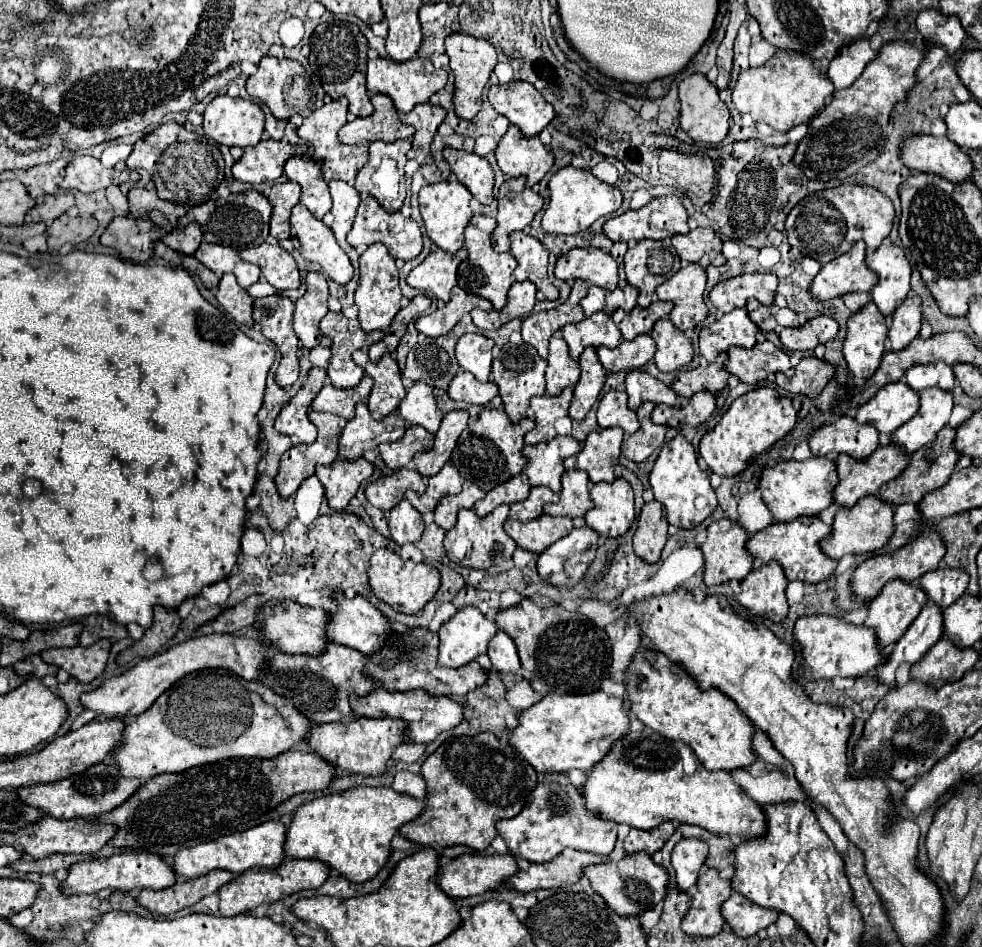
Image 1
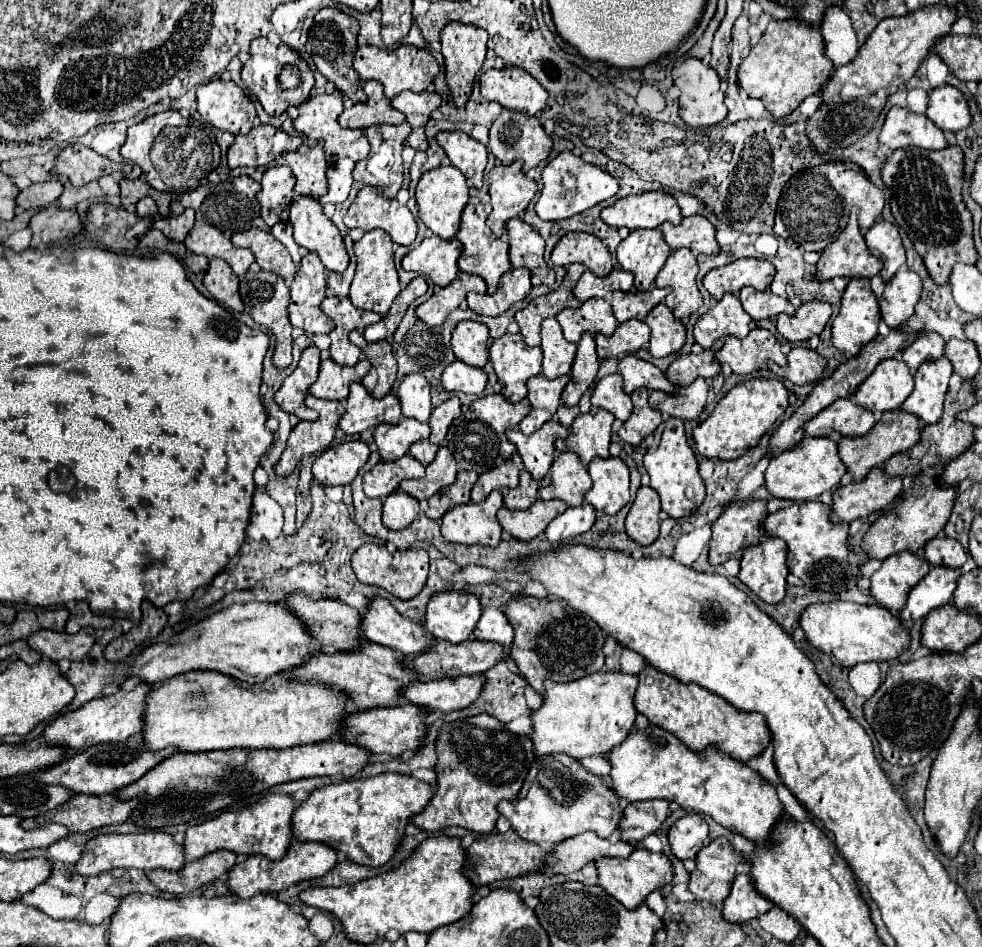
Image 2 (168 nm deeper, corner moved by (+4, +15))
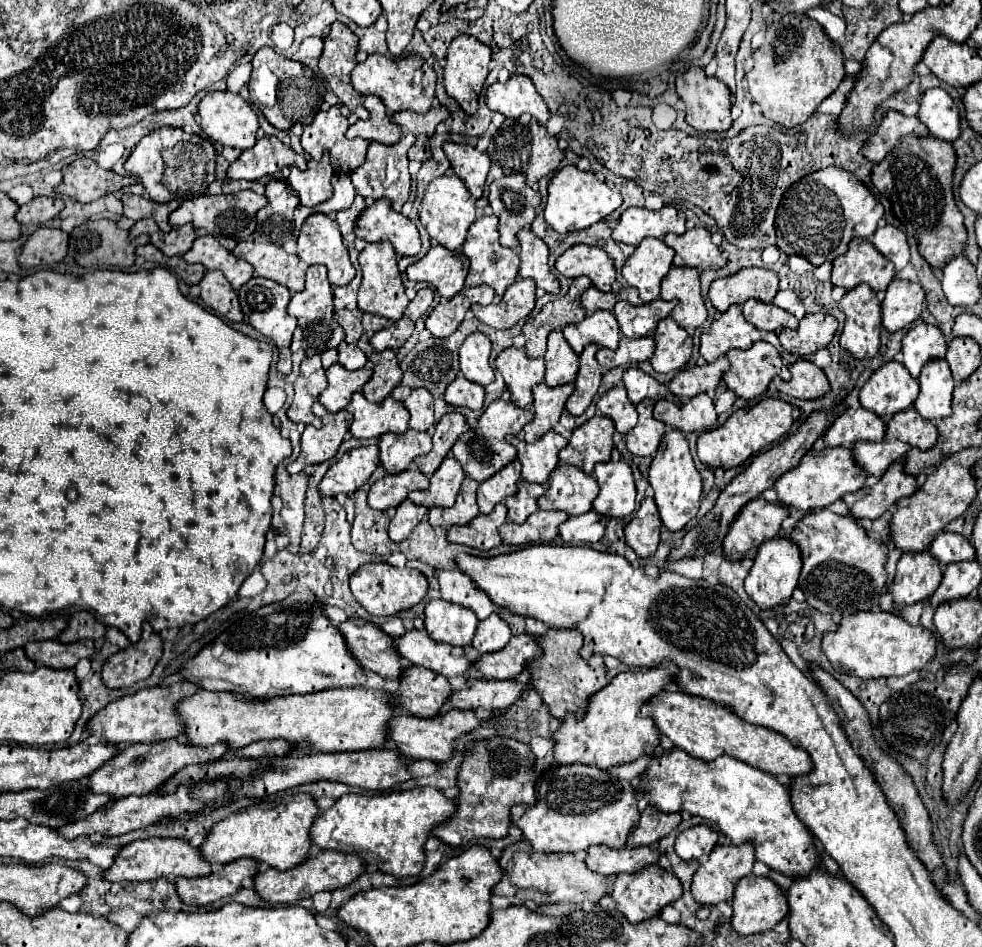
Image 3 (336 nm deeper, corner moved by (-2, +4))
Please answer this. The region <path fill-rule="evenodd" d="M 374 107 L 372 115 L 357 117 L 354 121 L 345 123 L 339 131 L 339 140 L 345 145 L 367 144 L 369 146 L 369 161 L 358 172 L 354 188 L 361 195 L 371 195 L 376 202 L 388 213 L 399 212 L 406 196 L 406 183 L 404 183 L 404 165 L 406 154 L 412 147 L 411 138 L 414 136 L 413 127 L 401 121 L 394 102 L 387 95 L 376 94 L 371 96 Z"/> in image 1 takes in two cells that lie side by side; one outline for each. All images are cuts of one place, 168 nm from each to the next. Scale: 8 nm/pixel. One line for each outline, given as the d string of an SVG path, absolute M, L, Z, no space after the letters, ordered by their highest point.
M387 95L371 96L374 107L372 115L357 117L354 121L345 123L339 131L339 140L345 145L367 144L374 141L399 141L411 139L415 130L401 121L394 102Z
M400 139L385 143L385 141L374 141L369 145L369 161L358 172L354 188L361 195L371 195L376 202L380 203L381 207L388 213L399 212L404 197L406 196L406 183L404 183L404 165L406 165L406 154L412 147L411 139Z

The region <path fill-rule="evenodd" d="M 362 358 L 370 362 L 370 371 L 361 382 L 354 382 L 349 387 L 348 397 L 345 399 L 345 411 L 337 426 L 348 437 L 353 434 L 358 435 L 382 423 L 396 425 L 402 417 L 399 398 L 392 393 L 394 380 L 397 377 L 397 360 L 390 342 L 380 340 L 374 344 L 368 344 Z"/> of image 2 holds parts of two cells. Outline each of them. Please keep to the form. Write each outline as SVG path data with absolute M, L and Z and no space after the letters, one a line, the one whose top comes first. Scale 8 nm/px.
M380 340L368 344L362 358L371 364L370 371L361 381L368 394L374 398L384 398L391 394L397 377L397 360L390 342Z
M354 382L349 387L345 411L337 427L350 437L382 423L396 425L401 417L401 404L396 395L391 393L384 398L374 398L361 382Z

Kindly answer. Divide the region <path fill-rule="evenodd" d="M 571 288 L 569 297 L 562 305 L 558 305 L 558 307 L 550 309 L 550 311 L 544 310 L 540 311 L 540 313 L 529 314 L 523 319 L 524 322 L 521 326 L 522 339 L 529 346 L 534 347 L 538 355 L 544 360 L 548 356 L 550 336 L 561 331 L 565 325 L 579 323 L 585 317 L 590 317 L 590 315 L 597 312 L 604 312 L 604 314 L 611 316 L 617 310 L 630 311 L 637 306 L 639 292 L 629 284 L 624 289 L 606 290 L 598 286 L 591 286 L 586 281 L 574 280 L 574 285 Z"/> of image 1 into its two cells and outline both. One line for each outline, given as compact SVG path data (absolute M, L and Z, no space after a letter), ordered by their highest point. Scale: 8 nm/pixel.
M574 280L571 293L562 305L550 311L529 314L523 319L522 339L529 346L534 347L542 359L547 359L550 336L561 331L565 325L579 323L585 319L580 301L587 294L589 286L586 281Z
M629 284L624 289L614 290L590 285L587 294L580 301L580 307L585 317L590 317L597 312L604 312L611 316L617 310L632 310L637 306L638 295L638 290Z

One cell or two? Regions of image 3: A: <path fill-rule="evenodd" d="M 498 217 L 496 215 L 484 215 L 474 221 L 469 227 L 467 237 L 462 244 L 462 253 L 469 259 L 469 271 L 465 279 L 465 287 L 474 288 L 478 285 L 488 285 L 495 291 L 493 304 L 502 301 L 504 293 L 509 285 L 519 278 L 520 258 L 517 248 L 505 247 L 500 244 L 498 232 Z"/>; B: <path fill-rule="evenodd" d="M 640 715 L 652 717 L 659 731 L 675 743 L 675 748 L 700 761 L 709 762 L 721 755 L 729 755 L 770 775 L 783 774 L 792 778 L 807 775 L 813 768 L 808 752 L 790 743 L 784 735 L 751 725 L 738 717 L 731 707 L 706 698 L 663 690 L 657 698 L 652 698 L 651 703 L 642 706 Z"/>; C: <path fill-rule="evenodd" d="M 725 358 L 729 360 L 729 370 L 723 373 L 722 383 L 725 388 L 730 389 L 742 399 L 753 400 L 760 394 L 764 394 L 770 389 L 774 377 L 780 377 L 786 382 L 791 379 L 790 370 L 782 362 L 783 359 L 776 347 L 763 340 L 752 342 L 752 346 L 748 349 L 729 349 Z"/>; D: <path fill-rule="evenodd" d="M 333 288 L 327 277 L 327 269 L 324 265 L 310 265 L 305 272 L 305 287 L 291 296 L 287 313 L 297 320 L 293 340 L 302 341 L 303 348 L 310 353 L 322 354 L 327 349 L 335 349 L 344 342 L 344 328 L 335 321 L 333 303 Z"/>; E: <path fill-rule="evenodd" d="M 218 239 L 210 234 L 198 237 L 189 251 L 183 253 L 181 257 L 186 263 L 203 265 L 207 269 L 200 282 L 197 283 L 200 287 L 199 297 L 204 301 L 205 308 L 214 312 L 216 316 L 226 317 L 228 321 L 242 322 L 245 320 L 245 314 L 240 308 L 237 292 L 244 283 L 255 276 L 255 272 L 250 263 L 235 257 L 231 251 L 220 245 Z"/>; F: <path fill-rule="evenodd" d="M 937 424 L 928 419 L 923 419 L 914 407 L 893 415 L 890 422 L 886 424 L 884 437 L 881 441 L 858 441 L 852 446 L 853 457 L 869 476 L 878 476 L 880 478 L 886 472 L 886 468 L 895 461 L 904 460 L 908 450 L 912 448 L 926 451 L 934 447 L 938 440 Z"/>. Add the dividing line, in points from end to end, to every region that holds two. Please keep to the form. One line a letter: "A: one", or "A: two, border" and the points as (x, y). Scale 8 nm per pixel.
A: one
B: one
C: one
D: one
E: two, border (207, 270), (219, 270), (236, 292)
F: one

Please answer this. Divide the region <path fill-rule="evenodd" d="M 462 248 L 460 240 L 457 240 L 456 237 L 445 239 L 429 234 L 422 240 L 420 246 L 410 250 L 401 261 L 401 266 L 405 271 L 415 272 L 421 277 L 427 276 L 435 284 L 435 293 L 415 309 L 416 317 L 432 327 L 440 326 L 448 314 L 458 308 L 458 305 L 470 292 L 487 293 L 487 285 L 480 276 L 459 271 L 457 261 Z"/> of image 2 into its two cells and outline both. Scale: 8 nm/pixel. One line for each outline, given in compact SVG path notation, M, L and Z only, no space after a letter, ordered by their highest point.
M429 234L428 237L422 240L420 246L410 250L404 256L401 266L405 271L415 272L417 275L421 275L421 277L427 276L435 284L436 288L445 287L452 282L452 279L459 272L457 261L462 248L460 240L457 240L456 237L445 239Z
M459 271L448 286L436 288L428 300L416 306L416 317L432 327L440 326L470 292L487 293L487 285L480 276Z

